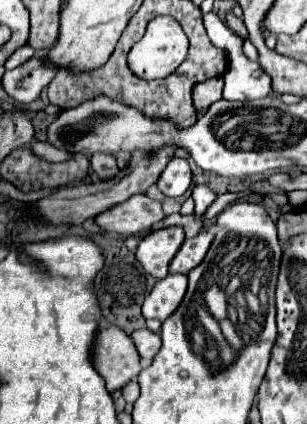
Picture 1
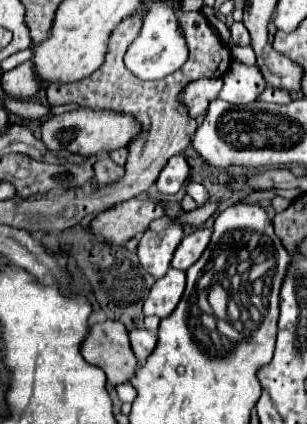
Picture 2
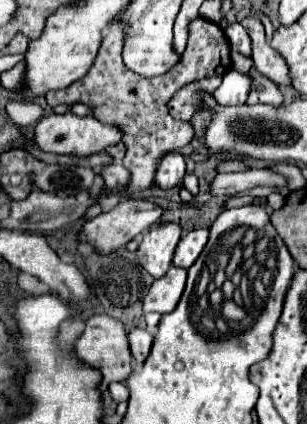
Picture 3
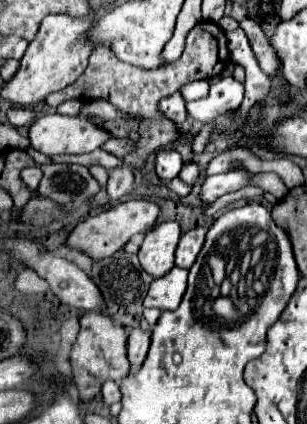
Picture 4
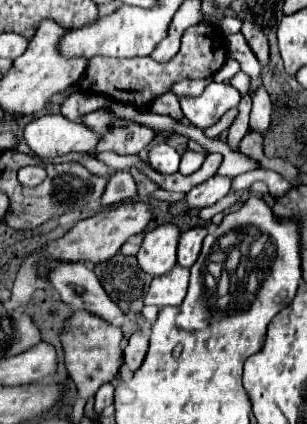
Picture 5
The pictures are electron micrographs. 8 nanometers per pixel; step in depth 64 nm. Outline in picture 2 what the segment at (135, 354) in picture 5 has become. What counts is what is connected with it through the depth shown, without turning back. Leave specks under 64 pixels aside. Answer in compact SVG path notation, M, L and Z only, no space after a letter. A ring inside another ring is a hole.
M132 330L130 332L130 342L132 342L132 350L138 358L140 364L146 362L146 358L152 354L152 350L158 344L158 336L148 332L148 330Z

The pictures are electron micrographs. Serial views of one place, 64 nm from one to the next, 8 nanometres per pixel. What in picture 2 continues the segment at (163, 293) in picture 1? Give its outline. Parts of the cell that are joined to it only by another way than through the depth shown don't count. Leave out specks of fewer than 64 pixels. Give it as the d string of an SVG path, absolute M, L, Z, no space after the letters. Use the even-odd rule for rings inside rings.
M170 268L168 274L154 282L148 298L144 300L144 316L166 318L180 302L186 286L186 274Z

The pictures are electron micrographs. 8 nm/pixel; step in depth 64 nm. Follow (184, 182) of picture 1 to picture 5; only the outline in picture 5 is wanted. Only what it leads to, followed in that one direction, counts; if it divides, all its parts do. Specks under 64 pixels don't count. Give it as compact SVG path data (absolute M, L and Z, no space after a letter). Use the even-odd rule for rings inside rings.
M158 142L150 150L150 164L160 174L174 174L174 172L178 172L180 154L172 146Z

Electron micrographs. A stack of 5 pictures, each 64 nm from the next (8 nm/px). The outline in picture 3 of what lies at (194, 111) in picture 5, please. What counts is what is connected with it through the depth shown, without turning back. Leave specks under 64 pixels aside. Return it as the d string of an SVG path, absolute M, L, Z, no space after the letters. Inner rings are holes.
M228 70L224 74L224 80L220 88L214 92L214 98L218 104L244 104L248 94L252 90L252 76L242 74L238 70Z

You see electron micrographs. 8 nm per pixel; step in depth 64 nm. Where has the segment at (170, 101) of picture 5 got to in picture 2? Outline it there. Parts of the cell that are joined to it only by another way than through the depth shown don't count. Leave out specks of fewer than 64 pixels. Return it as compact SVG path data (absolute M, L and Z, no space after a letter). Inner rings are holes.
M202 78L192 84L188 84L182 92L182 102L188 106L190 116L198 116L206 112L208 104L218 98L218 92L222 88L222 78Z

